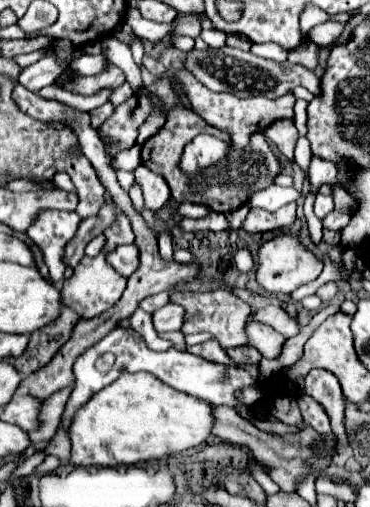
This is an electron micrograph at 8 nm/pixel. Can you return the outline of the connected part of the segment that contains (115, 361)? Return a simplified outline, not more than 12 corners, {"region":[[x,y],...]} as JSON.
{"region":[[117,326],[73,364],[75,390],[59,426],[127,372],[151,372],[179,392],[243,408],[241,388],[277,392],[259,368],[147,348]]}

